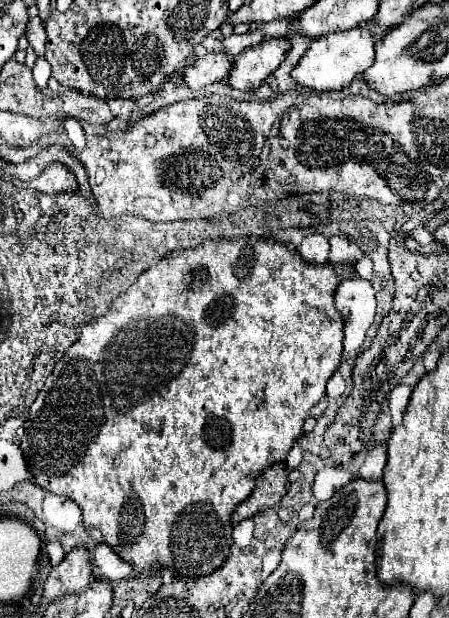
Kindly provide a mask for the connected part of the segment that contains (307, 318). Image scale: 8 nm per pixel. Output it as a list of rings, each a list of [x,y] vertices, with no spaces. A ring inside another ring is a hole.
[[[242,233],[242,235],[236,235],[234,239],[228,239],[228,241],[226,241],[226,239],[206,239],[202,245],[198,245],[198,247],[194,247],[194,249],[176,249],[176,251],[170,251],[168,255],[164,255],[162,261],[158,261],[156,265],[148,267],[144,273],[140,273],[138,279],[136,279],[136,283],[130,285],[130,289],[126,289],[124,293],[120,293],[120,295],[112,301],[110,309],[108,309],[104,315],[98,315],[96,319],[88,321],[86,327],[82,327],[82,333],[80,333],[80,337],[78,337],[78,341],[64,353],[64,357],[56,363],[52,375],[46,379],[46,385],[42,387],[42,391],[38,393],[36,401],[34,401],[32,407],[30,407],[30,417],[28,417],[26,423],[24,423],[24,433],[22,433],[22,439],[20,439],[20,447],[22,447],[24,455],[26,455],[26,461],[30,463],[30,471],[34,473],[34,481],[36,481],[40,487],[48,489],[50,493],[66,495],[66,497],[70,497],[72,501],[76,501],[76,503],[80,505],[80,509],[82,509],[84,525],[86,525],[88,529],[100,529],[100,533],[102,533],[102,537],[104,537],[104,543],[112,545],[126,561],[132,561],[132,563],[136,565],[136,571],[138,571],[138,573],[152,571],[152,567],[154,567],[156,563],[160,563],[162,569],[172,569],[176,577],[210,575],[210,571],[214,571],[214,567],[220,567],[220,563],[226,559],[226,555],[228,555],[228,551],[230,551],[230,545],[232,545],[232,539],[230,539],[230,533],[232,533],[230,515],[232,515],[232,511],[238,507],[238,503],[242,503],[242,501],[250,495],[250,491],[254,489],[254,481],[256,481],[256,477],[260,475],[262,469],[272,467],[274,463],[280,463],[280,461],[286,459],[288,451],[292,449],[292,445],[296,443],[296,439],[302,435],[302,425],[304,425],[304,421],[310,417],[310,409],[312,409],[320,399],[324,399],[324,395],[326,395],[326,381],[332,377],[332,373],[334,373],[334,371],[338,369],[338,365],[340,365],[344,333],[342,333],[342,315],[338,315],[338,309],[334,307],[334,289],[336,289],[336,287],[338,287],[338,277],[336,277],[334,267],[332,267],[330,263],[324,263],[324,265],[306,263],[306,261],[302,259],[302,255],[298,255],[296,251],[290,251],[284,243],[276,243],[274,239],[266,239],[266,235]],[[214,287],[216,287],[216,289],[218,289],[218,287],[220,287],[220,289],[224,287],[224,291],[222,291],[220,295],[216,295],[216,297],[210,297],[210,295],[206,297],[204,291],[214,289]]]

